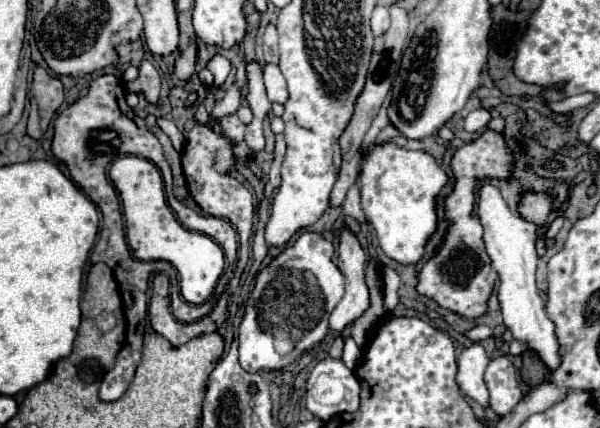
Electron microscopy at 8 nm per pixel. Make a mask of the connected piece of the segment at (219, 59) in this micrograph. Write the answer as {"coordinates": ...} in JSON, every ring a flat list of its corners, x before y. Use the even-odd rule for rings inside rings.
{"coordinates":[[215,54,215,56,209,60,207,68,209,68,211,74,215,76,215,84,217,84,217,86,223,86,225,78,227,78,229,72,231,72,231,62,229,62,225,56]]}

